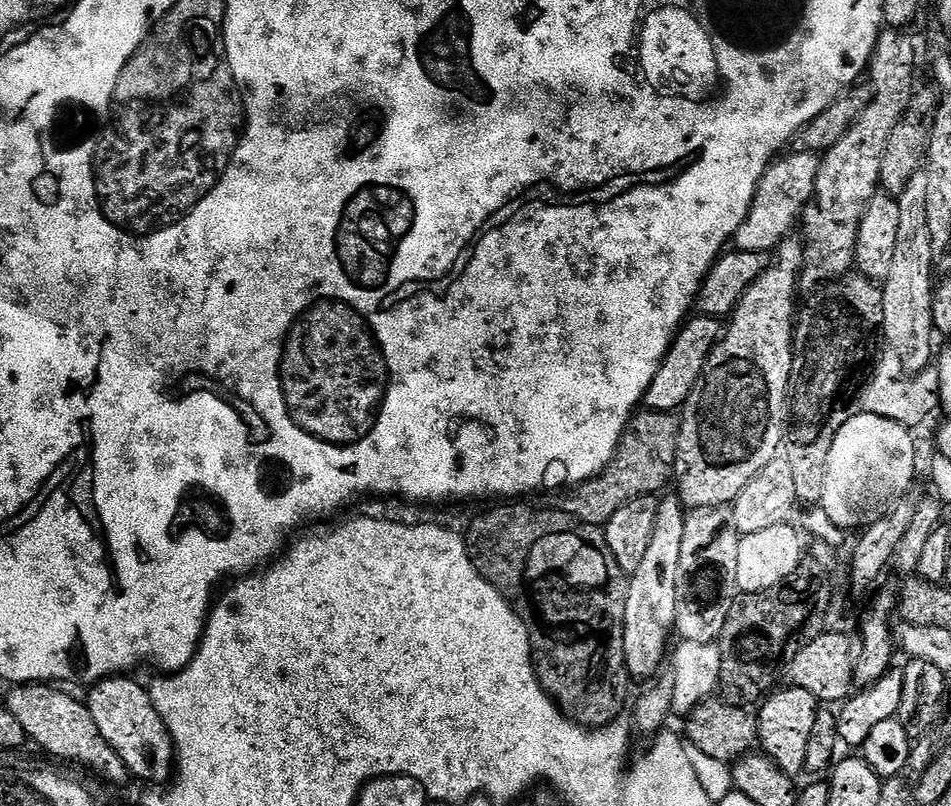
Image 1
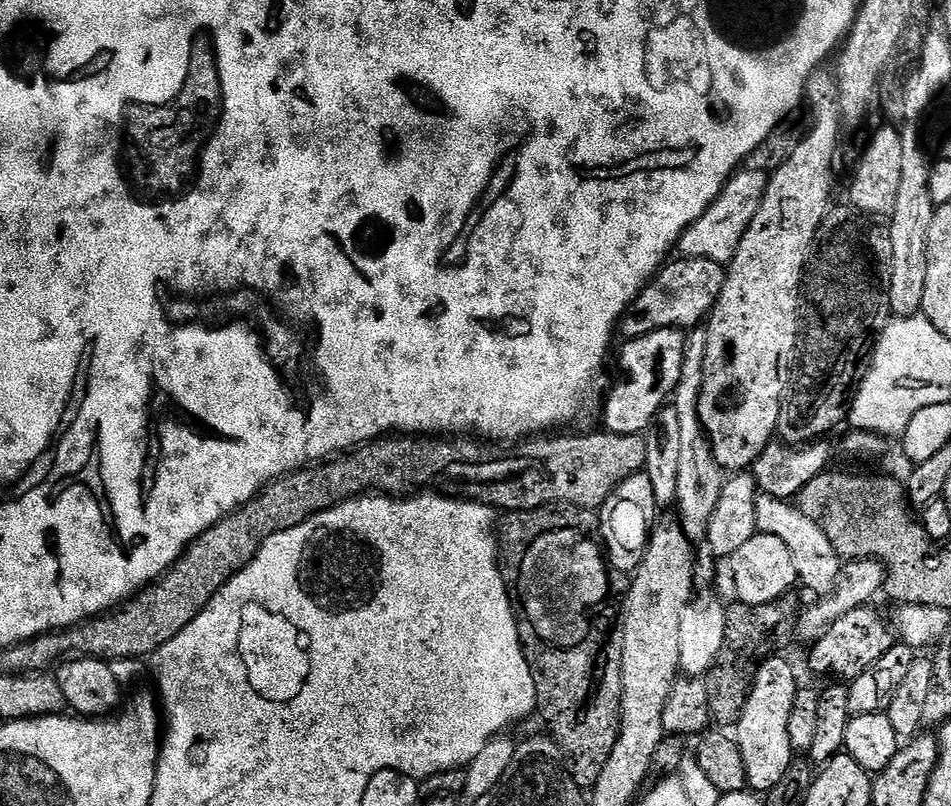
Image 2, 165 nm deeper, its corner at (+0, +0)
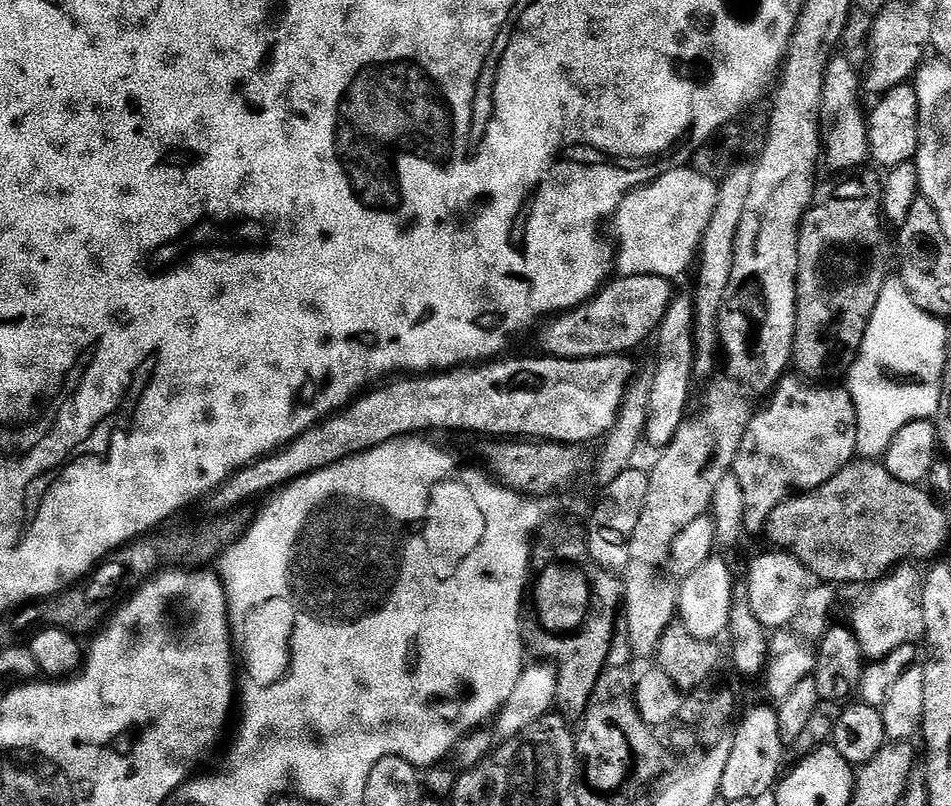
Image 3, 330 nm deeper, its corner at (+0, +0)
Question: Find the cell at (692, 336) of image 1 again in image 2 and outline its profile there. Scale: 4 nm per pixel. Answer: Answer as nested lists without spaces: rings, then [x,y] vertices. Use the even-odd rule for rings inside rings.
[[[667,328],[666,330],[654,330],[650,334],[645,336],[639,336],[633,340],[624,342],[624,345],[620,348],[620,357],[616,360],[616,381],[612,384],[612,389],[608,392],[608,397],[603,397],[602,400],[602,417],[604,416],[603,427],[607,431],[613,432],[614,434],[630,434],[631,436],[639,436],[647,433],[648,427],[652,425],[653,420],[661,412],[663,408],[671,401],[672,393],[675,392],[678,386],[678,378],[682,378],[682,358],[684,357],[684,341],[686,339],[685,333],[678,328]]]

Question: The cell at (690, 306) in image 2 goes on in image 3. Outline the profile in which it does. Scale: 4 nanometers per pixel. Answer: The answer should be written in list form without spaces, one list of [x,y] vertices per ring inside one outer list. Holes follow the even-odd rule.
[[[654,274],[617,275],[577,308],[551,317],[543,325],[545,328],[539,329],[539,351],[545,356],[557,356],[563,360],[635,353],[639,344],[651,341],[660,329],[660,323],[666,318],[666,310],[670,310],[674,295],[672,287],[673,281]]]

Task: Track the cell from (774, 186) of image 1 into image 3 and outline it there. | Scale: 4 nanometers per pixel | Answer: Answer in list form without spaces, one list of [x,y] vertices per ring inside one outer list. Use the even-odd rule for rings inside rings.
[[[691,166],[675,168],[662,174],[657,180],[634,188],[622,198],[618,210],[612,215],[610,228],[616,235],[614,239],[614,268],[619,275],[654,274],[670,281],[675,281],[688,267],[695,265],[698,253],[704,241],[706,230],[714,218],[714,206],[718,206],[720,193],[717,181],[711,176],[704,176]]]

